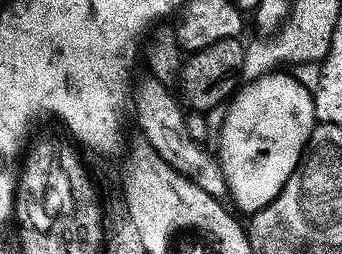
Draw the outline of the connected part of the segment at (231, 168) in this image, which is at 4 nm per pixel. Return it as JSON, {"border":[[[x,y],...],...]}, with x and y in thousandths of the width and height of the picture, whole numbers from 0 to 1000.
{"border":[[[795,295],[787,311],[731,327],[675,402],[678,429],[655,476],[643,594],[637,591],[637,638],[667,717],[667,768],[690,795],[687,827],[716,831],[716,850],[725,854],[781,823],[819,772],[825,744],[836,744],[848,697],[874,665],[877,634],[889,622],[901,567],[912,555],[912,528],[930,496],[915,362],[898,358],[871,315],[851,311],[842,295]]]}

